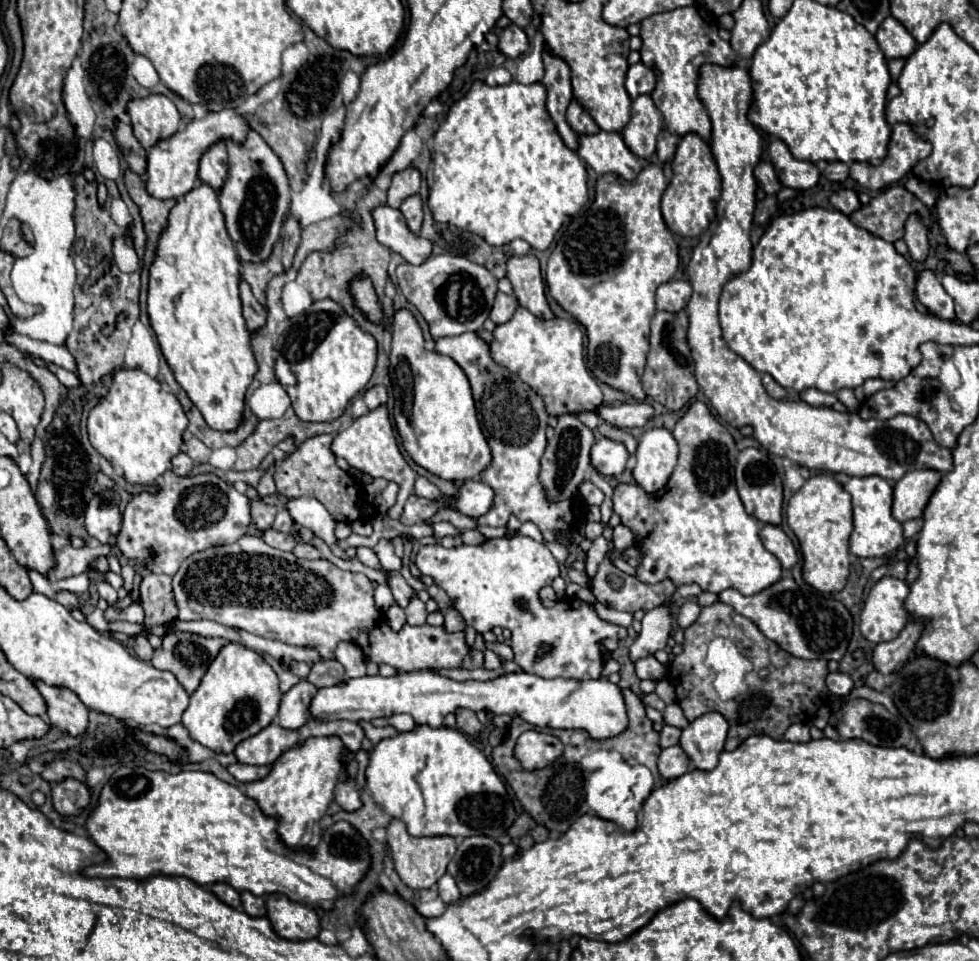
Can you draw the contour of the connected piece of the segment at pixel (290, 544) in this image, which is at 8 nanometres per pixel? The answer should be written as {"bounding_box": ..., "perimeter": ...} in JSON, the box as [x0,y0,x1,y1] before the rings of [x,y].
{"bounding_box":[261,530,295,550],"perimeter":[[[267,530],[261,534],[261,538],[273,546],[273,548],[279,548],[279,550],[293,550],[295,548],[295,538],[291,534],[283,534],[283,532],[277,532],[277,530]]]}

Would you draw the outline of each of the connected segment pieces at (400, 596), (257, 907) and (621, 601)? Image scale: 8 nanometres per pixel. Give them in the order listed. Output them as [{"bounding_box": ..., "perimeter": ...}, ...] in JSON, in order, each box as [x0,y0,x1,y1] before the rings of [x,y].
[{"bounding_box":[389,572,415,608],"perimeter":[[[389,572],[389,588],[395,596],[395,602],[401,606],[401,608],[407,608],[409,600],[415,596],[415,590],[401,578],[397,576],[399,572]]]},{"bounding_box":[241,892,265,916],"perimeter":[[[243,892],[241,894],[241,904],[243,904],[243,910],[249,914],[249,916],[265,916],[265,902],[263,898],[259,896],[253,896],[251,892]]]},{"bounding_box":[591,554,675,612],"perimeter":[[[607,554],[605,560],[599,564],[597,568],[597,574],[591,582],[591,590],[595,594],[595,598],[599,602],[607,602],[611,604],[615,610],[627,610],[627,612],[635,612],[635,610],[653,610],[655,606],[661,606],[665,602],[665,598],[669,594],[675,592],[675,584],[671,580],[663,580],[663,582],[657,582],[657,584],[645,584],[645,582],[639,582],[637,578],[625,574],[623,570],[619,570],[613,562],[611,562],[611,556]]]}]

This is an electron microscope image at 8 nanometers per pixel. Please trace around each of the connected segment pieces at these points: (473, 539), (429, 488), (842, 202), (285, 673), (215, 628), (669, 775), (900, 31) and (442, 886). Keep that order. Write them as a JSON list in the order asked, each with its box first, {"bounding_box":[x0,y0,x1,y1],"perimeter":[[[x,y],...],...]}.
[{"bounding_box":[459,530,486,544],"perimeter":[[[461,530],[459,538],[463,544],[483,544],[486,540],[479,530]]]},{"bounding_box":[415,476,441,502],"perimeter":[[[419,476],[417,482],[415,482],[415,494],[423,496],[423,498],[431,498],[433,502],[435,502],[435,498],[441,498],[441,492],[437,490],[437,486],[431,484],[429,480],[421,478],[421,476]]]},{"bounding_box":[831,190,861,216],"perimeter":[[[839,190],[831,196],[831,206],[847,216],[851,216],[855,210],[859,210],[861,202],[853,190]]]},{"bounding_box":[261,654,301,694],"perimeter":[[[261,654],[263,658],[265,658],[265,662],[275,670],[275,674],[279,676],[279,682],[281,682],[281,692],[285,694],[291,686],[295,686],[295,682],[301,682],[301,678],[299,676],[295,676],[287,666],[283,666],[279,660],[275,660],[273,656],[269,656],[269,654]]]},{"bounding_box":[169,620,241,642],"perimeter":[[[175,620],[175,626],[169,632],[179,632],[179,630],[195,632],[195,634],[209,636],[209,638],[221,636],[221,638],[227,638],[229,642],[239,642],[241,640],[237,630],[233,630],[229,626],[223,626],[219,622],[211,622],[211,620],[195,620],[195,622],[179,622],[179,620]]]},{"bounding_box":[657,746,689,780],"perimeter":[[[671,746],[671,748],[661,750],[657,768],[665,780],[675,780],[689,770],[689,760],[685,752],[681,750],[681,746]]]},{"bounding_box":[875,16,917,60],"perimeter":[[[887,16],[883,20],[875,38],[887,60],[911,56],[915,52],[915,44],[917,44],[913,40],[913,36],[905,30],[905,26],[899,20],[895,20],[893,16]]]},{"bounding_box":[437,874,459,904],"perimeter":[[[445,874],[443,878],[439,878],[437,882],[437,892],[439,892],[439,898],[445,902],[445,904],[451,904],[451,902],[457,902],[459,900],[459,888],[457,888],[457,882],[455,878],[451,878],[451,874]]]}]

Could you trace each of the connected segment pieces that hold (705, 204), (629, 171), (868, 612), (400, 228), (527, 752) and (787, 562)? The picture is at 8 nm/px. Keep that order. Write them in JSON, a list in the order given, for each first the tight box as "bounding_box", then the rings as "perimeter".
[{"bounding_box":[661,132,721,236],"perimeter":[[[691,132],[679,140],[675,158],[673,158],[673,178],[663,194],[661,212],[671,232],[681,236],[699,236],[711,220],[715,218],[715,202],[719,200],[721,178],[717,172],[717,162],[711,152],[711,144],[699,134]]]},{"bounding_box":[577,132,643,180],"perimeter":[[[599,132],[593,136],[579,136],[577,154],[597,174],[613,172],[623,180],[631,180],[635,178],[635,174],[639,174],[639,170],[643,170],[641,160],[623,142],[623,136],[619,132]]]},{"bounding_box":[861,576,909,642],"perimeter":[[[885,576],[869,592],[861,610],[861,634],[869,642],[887,642],[907,626],[907,612],[903,602],[909,594],[907,582]]]},{"bounding_box":[373,206,433,266],"perimeter":[[[379,206],[373,212],[373,218],[377,228],[377,240],[393,252],[401,254],[409,264],[419,266],[431,256],[433,242],[419,234],[411,234],[411,230],[407,230],[407,222],[403,222],[401,210]]]},{"bounding_box":[515,730,563,770],"perimeter":[[[538,730],[521,734],[515,745],[515,756],[527,770],[545,768],[563,754],[559,738]]]},{"bounding_box":[761,524,799,570],"perimeter":[[[765,524],[763,530],[761,530],[761,540],[765,544],[765,548],[779,558],[781,566],[785,570],[793,568],[797,562],[799,562],[799,554],[791,542],[791,538],[779,528],[779,526],[771,526],[771,524]]]}]

